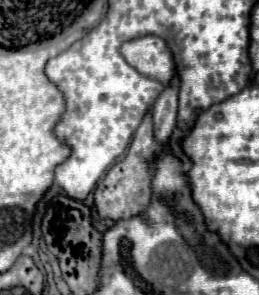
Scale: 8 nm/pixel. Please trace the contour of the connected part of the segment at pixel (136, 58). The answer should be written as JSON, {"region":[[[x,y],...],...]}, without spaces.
{"region":[[[136,37],[122,43],[120,53],[124,55],[126,63],[132,65],[138,73],[158,79],[168,85],[170,77],[174,75],[174,61],[170,49],[164,47],[160,37]]]}

